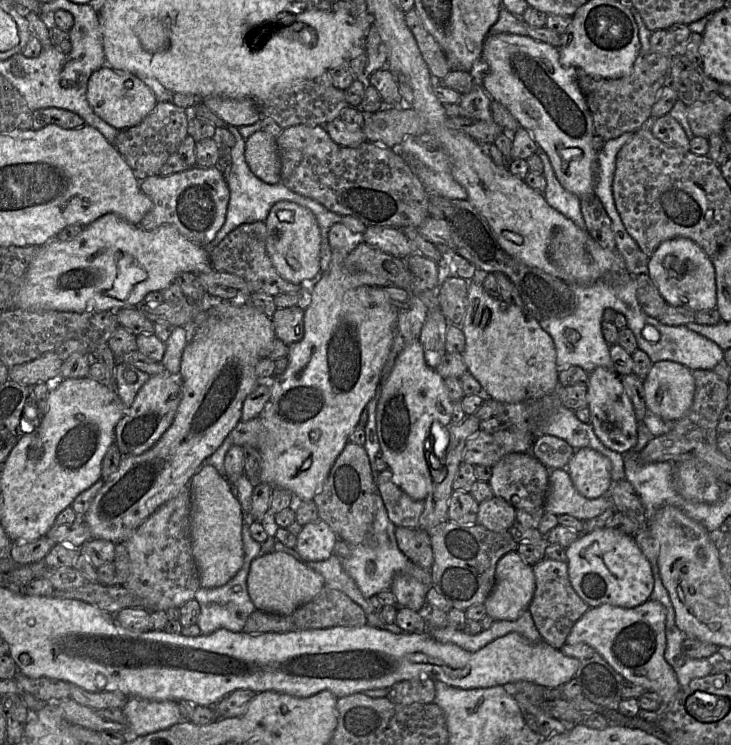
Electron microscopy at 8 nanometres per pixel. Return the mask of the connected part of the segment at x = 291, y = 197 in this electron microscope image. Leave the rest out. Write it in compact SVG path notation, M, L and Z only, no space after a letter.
M228 125L228 129L230 133L235 138L235 145L230 148L230 155L224 155L223 152L220 151L220 158L216 166L219 166L221 171L223 172L226 182L230 191L230 199L228 203L226 221L222 228L218 231L215 239L206 247L206 251L210 253L212 249L218 245L231 231L236 229L238 226L242 224L249 224L254 222L265 222L267 219L269 212L272 206L280 201L289 201L296 204L299 204L303 207L308 208L315 216L317 223L319 225L320 234L321 234L321 247L320 247L320 268L321 273L319 273L312 281L307 284L304 284L305 287L309 289L301 289L303 302L305 303L305 299L307 300L309 297L309 290L313 287L321 278L322 273L325 272L330 264L332 257L332 250L329 245L328 240L328 232L331 226L335 223L340 223L342 216L334 213L328 209L326 209L323 205L318 202L304 197L300 194L297 194L291 190L289 190L286 186L284 186L281 182L269 185L259 178L257 178L250 168L247 165L245 160L245 146L246 140L241 136L238 131L238 128L233 125Z

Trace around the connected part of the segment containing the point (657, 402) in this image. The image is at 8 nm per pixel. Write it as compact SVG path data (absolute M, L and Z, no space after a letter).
M661 360L652 364L643 379L643 388L649 411L665 420L677 421L693 403L695 380L687 366Z

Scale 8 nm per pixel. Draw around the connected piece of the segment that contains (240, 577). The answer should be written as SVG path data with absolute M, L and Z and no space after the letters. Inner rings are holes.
M243 512L242 542L244 550L244 562L241 569L225 585L215 588L200 587L194 597L200 605L198 626L203 635L209 635L218 629L226 629L232 632L241 632L248 617L256 610L247 590L247 578L252 561L261 554L261 544L255 541L249 531L249 525L253 519Z

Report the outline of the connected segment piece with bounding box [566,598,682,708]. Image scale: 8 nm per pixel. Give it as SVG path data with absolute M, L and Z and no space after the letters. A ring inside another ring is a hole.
M649 599L634 608L623 608L602 604L590 609L574 624L566 644L586 643L596 650L625 680L644 687L647 692L656 693L662 701L662 708L674 701L682 689L672 666L665 660L666 649L666 615L665 606L659 601Z

